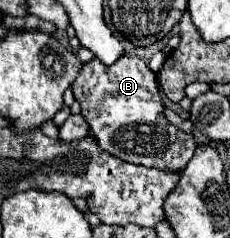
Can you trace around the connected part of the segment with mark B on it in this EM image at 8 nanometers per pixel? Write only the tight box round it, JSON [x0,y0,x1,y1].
[73,54,195,170]

